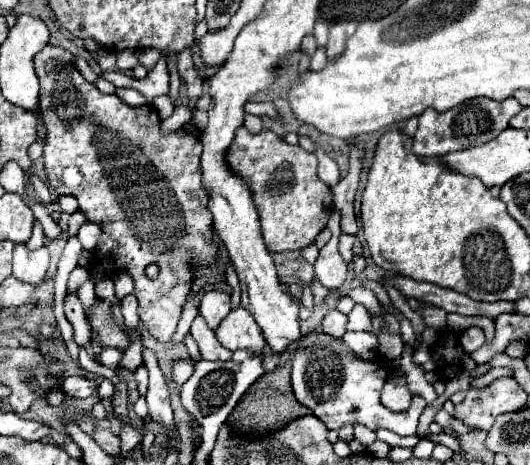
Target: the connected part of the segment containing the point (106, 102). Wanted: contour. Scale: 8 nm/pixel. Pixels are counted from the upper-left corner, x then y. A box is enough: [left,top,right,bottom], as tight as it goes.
[36,45,220,341]

